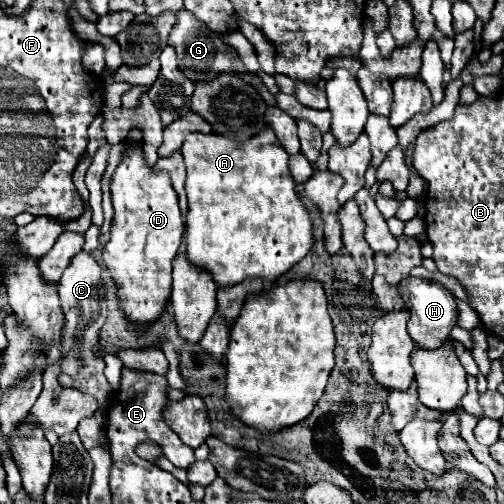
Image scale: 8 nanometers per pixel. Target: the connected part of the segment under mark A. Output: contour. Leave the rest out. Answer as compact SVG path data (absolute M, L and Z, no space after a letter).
M270 128L244 144L236 144L232 138L220 134L192 134L186 136L182 154L188 168L186 256L190 264L206 270L218 288L240 284L246 278L276 280L308 254L312 248L312 222L296 196L288 168L290 156L280 148L280 142Z

